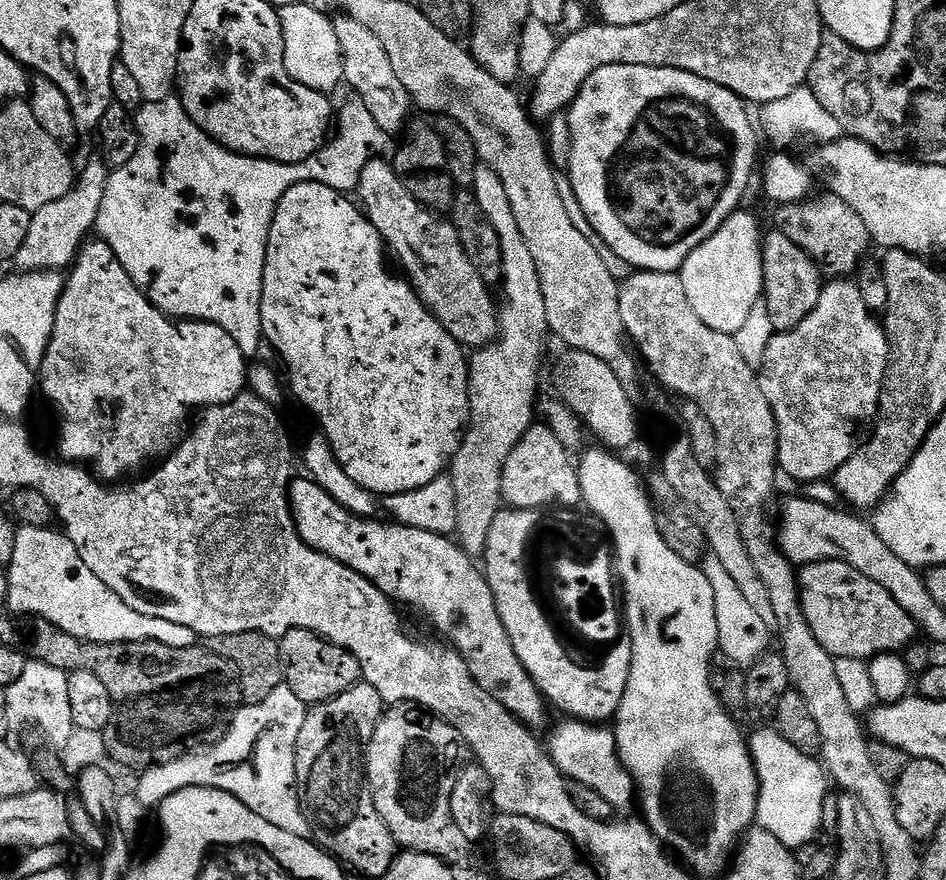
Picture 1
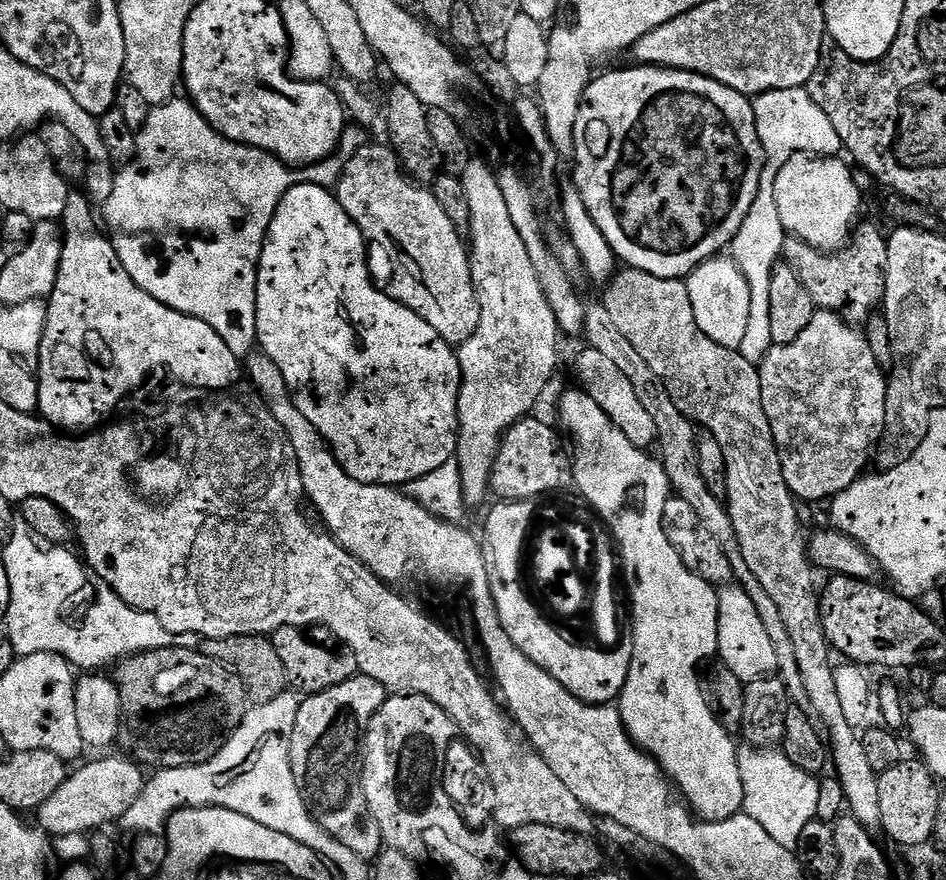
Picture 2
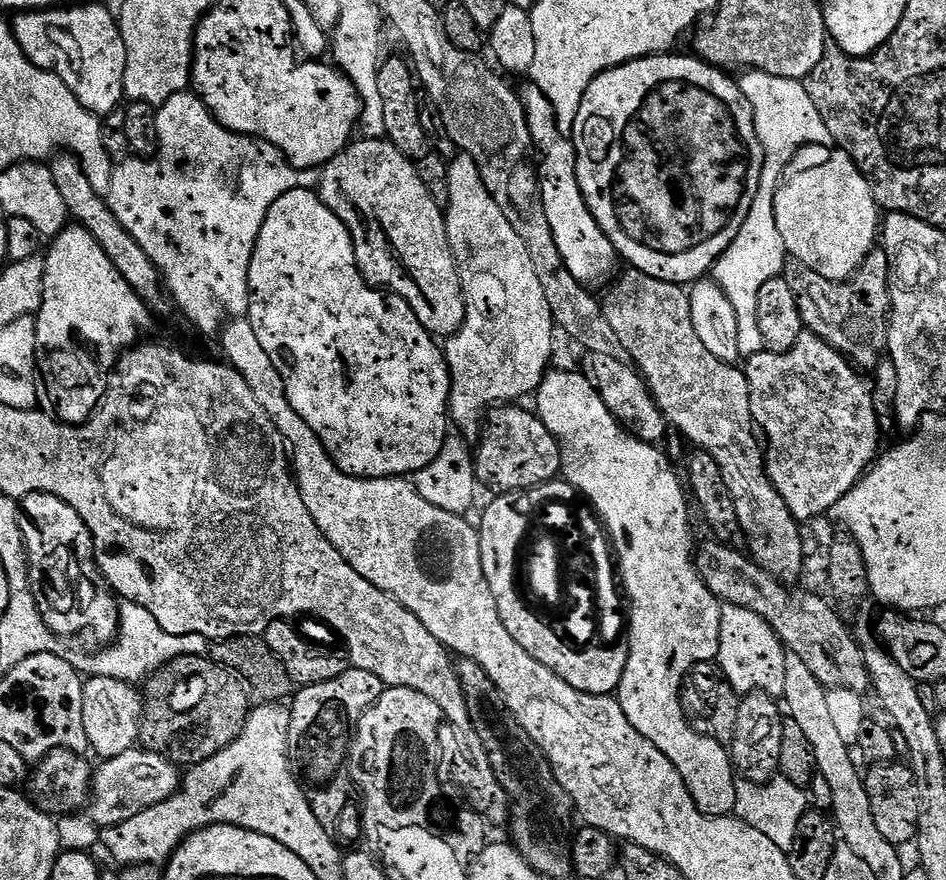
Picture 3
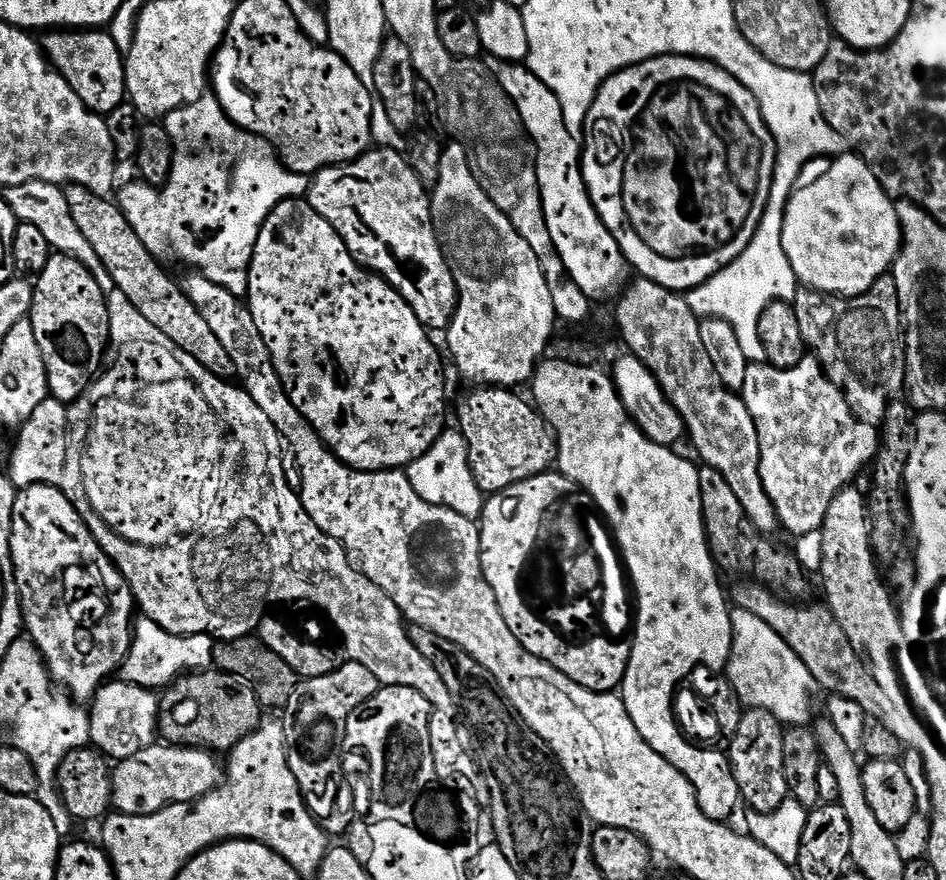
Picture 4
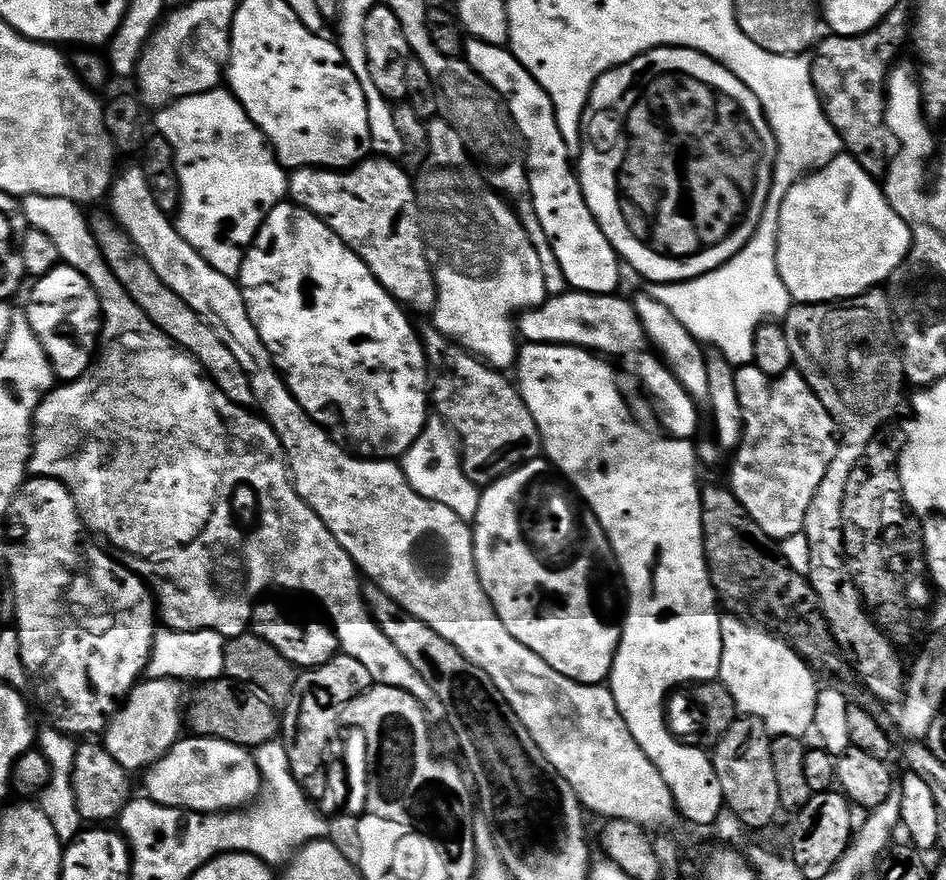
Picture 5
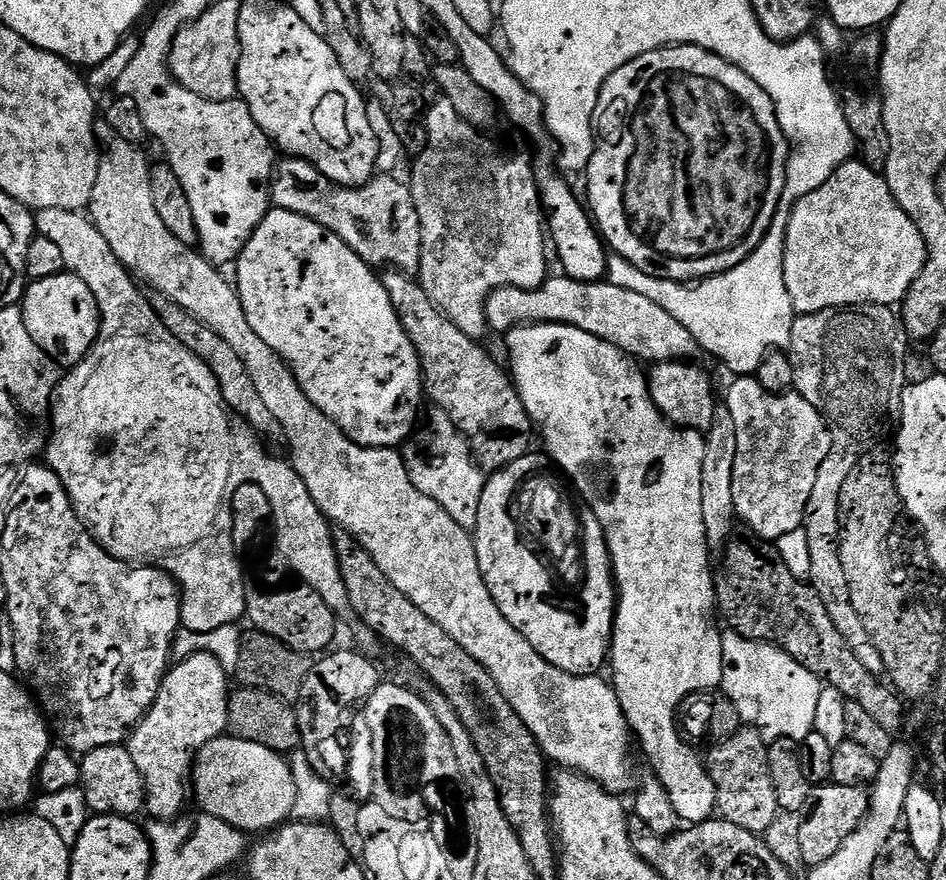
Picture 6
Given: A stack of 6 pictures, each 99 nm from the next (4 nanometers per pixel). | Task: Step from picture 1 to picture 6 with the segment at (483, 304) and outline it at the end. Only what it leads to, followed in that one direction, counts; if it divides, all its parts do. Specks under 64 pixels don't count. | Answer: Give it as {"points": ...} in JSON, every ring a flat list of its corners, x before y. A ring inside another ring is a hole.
{"points":[[284,158,277,163,270,185,270,200,277,208,285,208,294,214,302,214,306,218,316,220,326,230,338,234,350,250,354,250,364,261,373,266,385,264,388,270,419,273,420,259,422,258,422,234,418,222,418,210,414,206,412,189,392,174,380,174,361,186,361,188,347,188,335,184,315,168,310,161,299,158]]}

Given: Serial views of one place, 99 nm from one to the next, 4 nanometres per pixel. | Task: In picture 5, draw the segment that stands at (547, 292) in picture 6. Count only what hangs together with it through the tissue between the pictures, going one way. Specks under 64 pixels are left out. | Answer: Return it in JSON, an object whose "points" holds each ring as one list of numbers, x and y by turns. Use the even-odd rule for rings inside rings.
{"points":[[575,290,564,291,560,296,549,295,542,306,521,312,518,336,529,344,569,344,587,348,605,358,631,358,635,352,645,351,648,344,648,336,631,299,623,300,620,294,603,296]]}

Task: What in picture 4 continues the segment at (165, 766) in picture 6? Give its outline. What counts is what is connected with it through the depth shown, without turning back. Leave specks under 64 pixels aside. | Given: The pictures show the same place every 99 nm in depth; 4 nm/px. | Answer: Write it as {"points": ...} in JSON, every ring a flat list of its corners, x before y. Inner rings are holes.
{"points":[[119,678,113,679,96,691,96,699,90,704,90,715,91,743,113,761,130,758,157,743,160,702,153,689,134,686]]}

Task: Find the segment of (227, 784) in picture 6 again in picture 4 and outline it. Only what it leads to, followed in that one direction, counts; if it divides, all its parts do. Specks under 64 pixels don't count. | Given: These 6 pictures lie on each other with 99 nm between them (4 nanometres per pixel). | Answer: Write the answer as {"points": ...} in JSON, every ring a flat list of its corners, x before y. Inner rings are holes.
{"points":[[157,742,112,768,112,808,122,816,154,814,171,804,201,800,222,780,222,764,203,748,178,748]]}

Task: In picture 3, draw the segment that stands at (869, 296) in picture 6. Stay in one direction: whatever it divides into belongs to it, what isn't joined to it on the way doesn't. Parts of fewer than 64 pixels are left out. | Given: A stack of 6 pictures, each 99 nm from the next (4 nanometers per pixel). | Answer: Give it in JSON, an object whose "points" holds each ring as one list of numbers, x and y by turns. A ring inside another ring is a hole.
{"points":[[807,144,805,148,801,148,796,153,795,158,788,163,788,169,784,172,784,178,780,181,780,189,776,191,774,198,774,218,778,222,778,234,782,234,782,242,784,243,785,253,791,259,802,262,806,266,810,266,810,270,814,270,818,274,822,274,822,278,827,280,851,280,855,276,856,271,863,266,866,258,872,253,873,248,878,244,878,229,882,224,882,216,876,207,876,199,872,197,872,186,868,180,858,170,858,166,854,161,840,151,839,148,833,146,827,148,826,146,818,146,817,144]]}

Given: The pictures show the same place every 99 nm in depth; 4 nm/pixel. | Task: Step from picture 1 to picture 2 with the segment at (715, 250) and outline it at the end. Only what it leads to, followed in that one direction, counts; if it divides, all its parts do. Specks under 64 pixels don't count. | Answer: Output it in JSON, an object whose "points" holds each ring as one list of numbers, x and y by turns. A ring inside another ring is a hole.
{"points":[[724,254,713,256,697,266,686,277,686,283,702,334,714,338,718,346,739,350,742,338,746,338,746,326,750,326,750,286,735,260]]}

